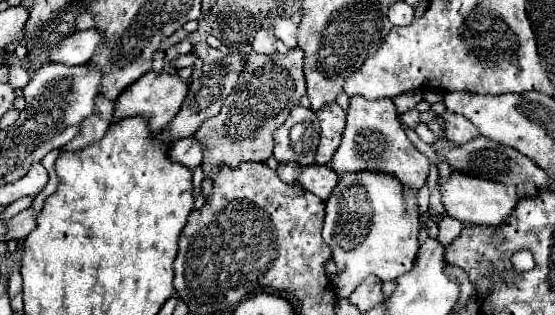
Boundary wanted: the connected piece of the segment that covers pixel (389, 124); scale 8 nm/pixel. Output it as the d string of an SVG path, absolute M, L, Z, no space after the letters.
M362 95L350 97L350 107L346 115L346 131L342 135L342 143L338 151L334 153L334 159L330 167L338 175L346 171L386 171L392 173L410 187L414 193L420 191L420 187L426 183L428 177L428 157L422 155L406 137L402 125L396 119L396 107L392 99L366 99Z

